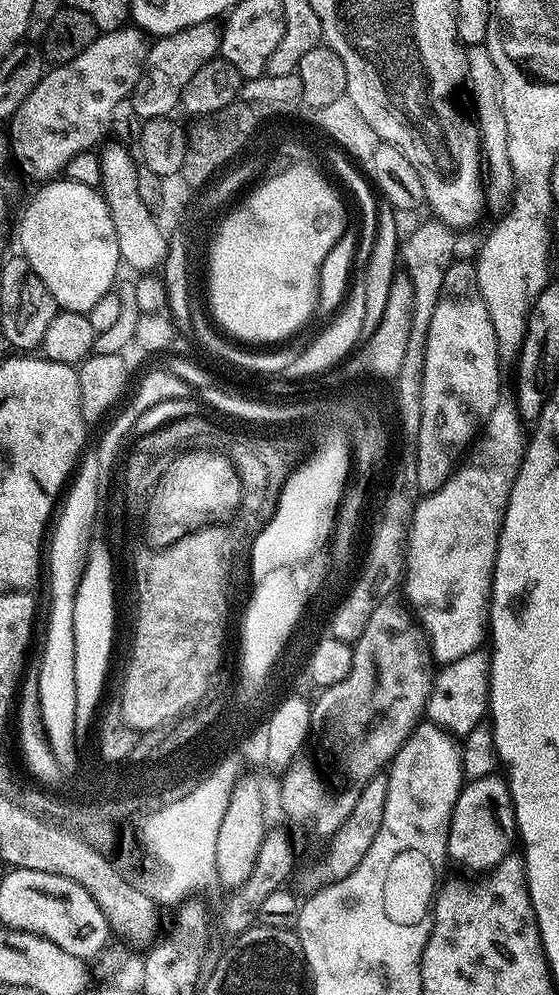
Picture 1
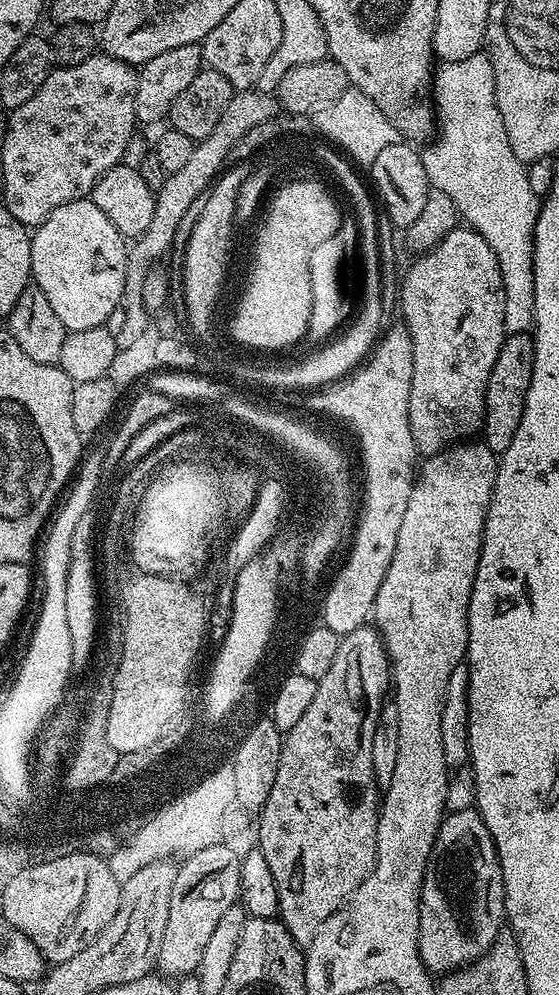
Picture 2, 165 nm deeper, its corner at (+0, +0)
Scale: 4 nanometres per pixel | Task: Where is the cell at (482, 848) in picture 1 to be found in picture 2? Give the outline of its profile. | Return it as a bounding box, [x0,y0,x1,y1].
[418,807,504,974]

